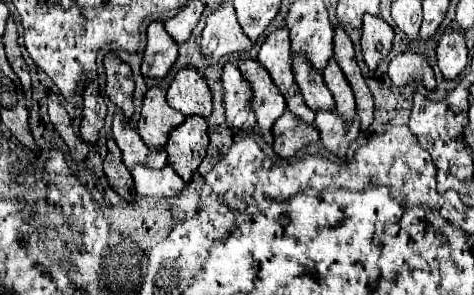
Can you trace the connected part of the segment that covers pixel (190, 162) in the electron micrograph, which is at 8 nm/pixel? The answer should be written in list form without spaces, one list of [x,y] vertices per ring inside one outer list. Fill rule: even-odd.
[[[192,116],[192,120],[184,120],[174,132],[170,132],[166,152],[168,152],[168,164],[174,168],[174,172],[184,180],[190,182],[192,174],[200,166],[202,158],[206,156],[208,146],[208,126],[200,116]]]

